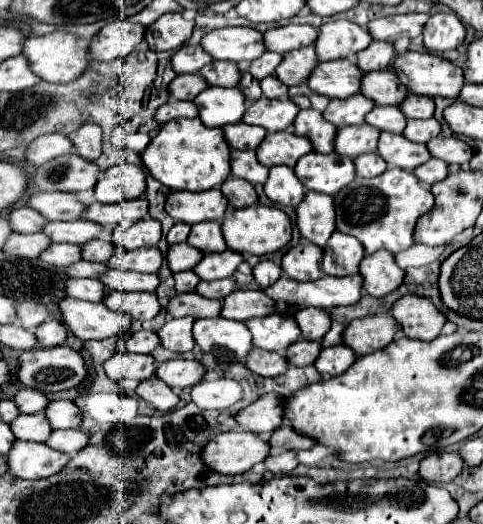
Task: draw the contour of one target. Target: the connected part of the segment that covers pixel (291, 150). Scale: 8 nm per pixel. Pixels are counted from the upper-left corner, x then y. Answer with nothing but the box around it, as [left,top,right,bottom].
[257,131,313,167]

